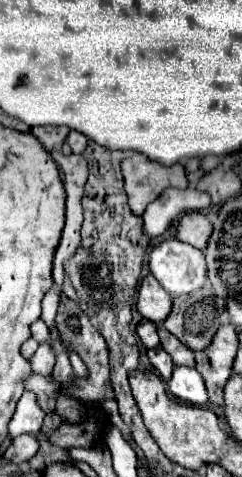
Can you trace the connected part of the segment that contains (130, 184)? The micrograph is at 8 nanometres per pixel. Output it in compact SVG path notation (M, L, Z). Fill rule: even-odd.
M134 153L122 161L124 189L130 199L130 209L134 215L142 215L144 209L166 189L166 187L188 187L186 169L182 163L162 167L150 161L142 153Z

